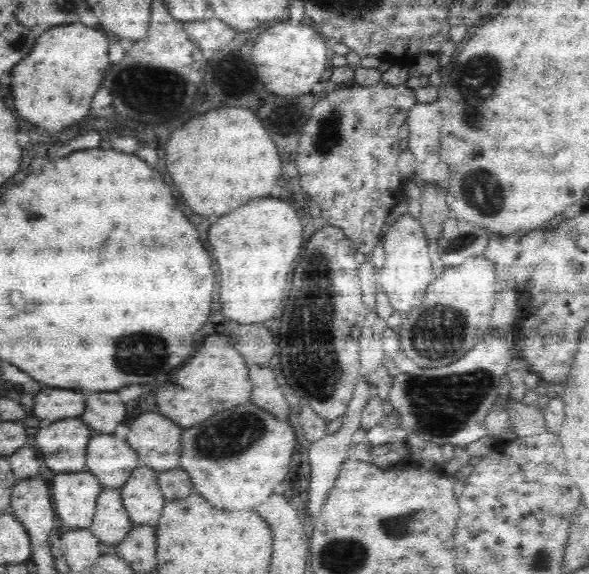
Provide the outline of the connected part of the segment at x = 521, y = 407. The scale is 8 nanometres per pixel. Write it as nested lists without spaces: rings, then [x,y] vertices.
[[[511,404],[513,412],[510,413],[511,427],[515,429],[518,437],[541,435],[548,432],[544,410],[538,405]]]

